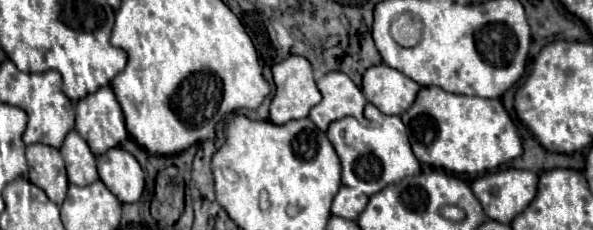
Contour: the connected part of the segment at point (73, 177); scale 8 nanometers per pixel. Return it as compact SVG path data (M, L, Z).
M76 130L68 132L60 152L66 162L68 180L72 184L86 186L86 184L92 184L94 180L98 180L96 158L94 158L90 146L86 144L86 140L82 140L82 136L78 136Z

